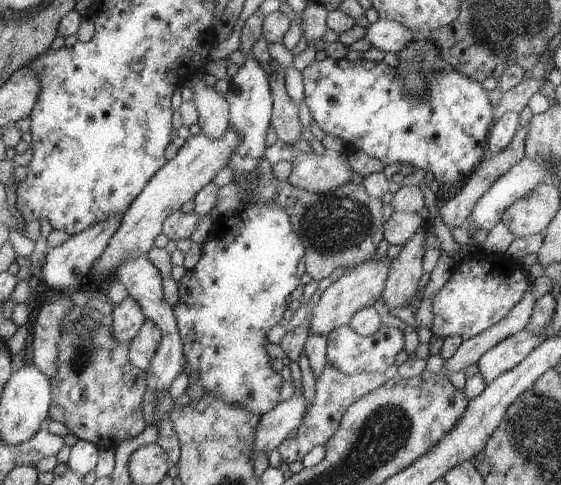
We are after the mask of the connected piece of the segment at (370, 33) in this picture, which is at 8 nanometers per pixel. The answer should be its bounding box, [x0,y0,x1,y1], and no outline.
[363,19,417,53]

